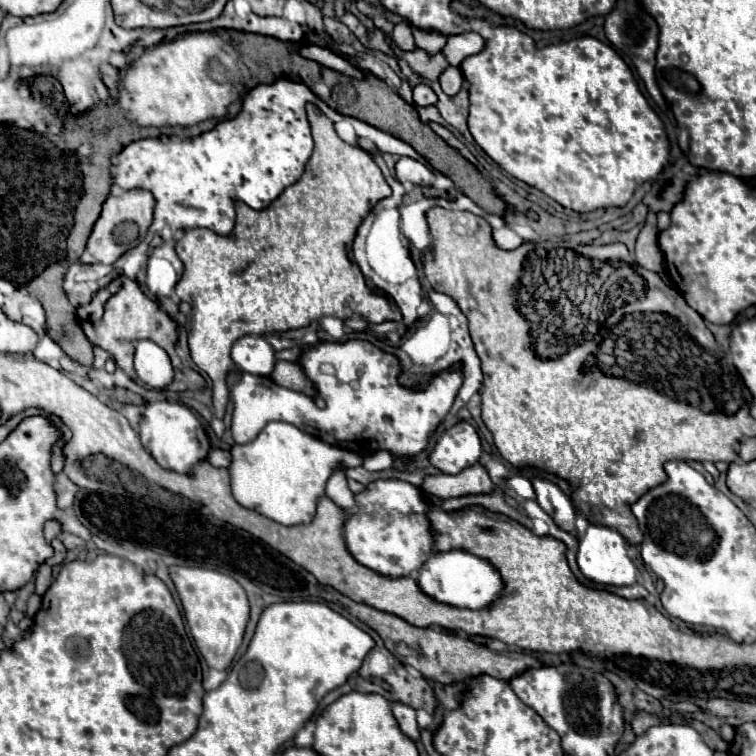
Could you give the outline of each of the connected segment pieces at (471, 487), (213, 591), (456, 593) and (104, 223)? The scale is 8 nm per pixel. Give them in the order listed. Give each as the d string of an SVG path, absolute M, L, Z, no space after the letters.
M477 463L469 469L463 469L457 475L431 475L425 477L423 483L423 491L437 495L441 499L447 497L459 497L459 495L467 495L467 493L491 493L493 483L487 475L487 471Z
M169 567L169 575L179 593L191 635L199 653L213 669L227 671L233 663L237 649L243 643L245 627L249 621L249 601L245 589L231 574L206 567Z
M465 551L433 553L431 559L423 563L423 567L419 569L417 583L421 591L427 593L429 597L453 607L467 607L467 609L483 609L485 605L491 605L503 589L503 581L497 569L493 569L489 561L473 557L471 553Z
M131 189L119 197L107 197L101 217L97 219L93 233L87 241L87 251L103 265L113 265L125 251L133 249L147 233L153 219L153 195L145 189Z

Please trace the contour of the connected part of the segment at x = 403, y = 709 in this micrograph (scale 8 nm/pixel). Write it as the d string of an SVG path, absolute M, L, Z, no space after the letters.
M393 703L393 715L401 727L401 731L411 739L411 741L419 741L419 725L417 725L417 715L409 705L401 705L401 703Z

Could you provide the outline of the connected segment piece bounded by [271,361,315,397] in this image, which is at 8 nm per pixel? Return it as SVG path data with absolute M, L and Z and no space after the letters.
M277 361L271 373L271 379L287 389L295 389L295 391L303 391L307 395L315 397L315 389L309 383L309 379L303 375L301 367L297 363L289 363L289 361Z

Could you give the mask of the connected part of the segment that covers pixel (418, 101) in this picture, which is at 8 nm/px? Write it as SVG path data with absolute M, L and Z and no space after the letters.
M419 83L413 89L413 99L415 99L415 105L433 105L433 103L437 103L435 91L425 83Z

